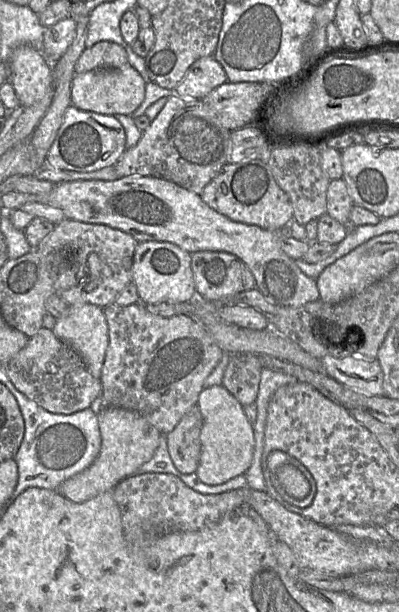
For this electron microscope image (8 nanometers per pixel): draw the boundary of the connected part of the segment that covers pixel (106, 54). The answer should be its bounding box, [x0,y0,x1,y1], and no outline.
[75,41,129,73]

